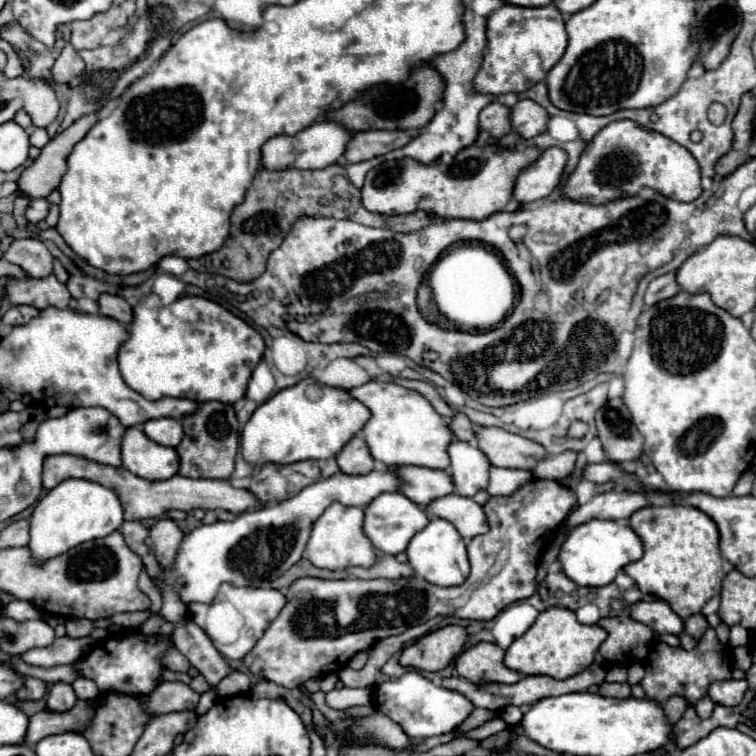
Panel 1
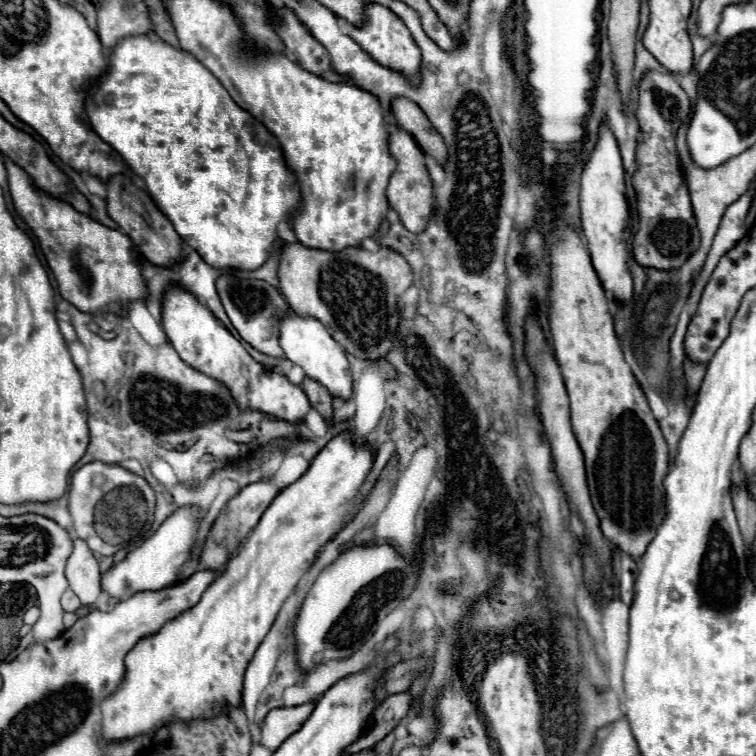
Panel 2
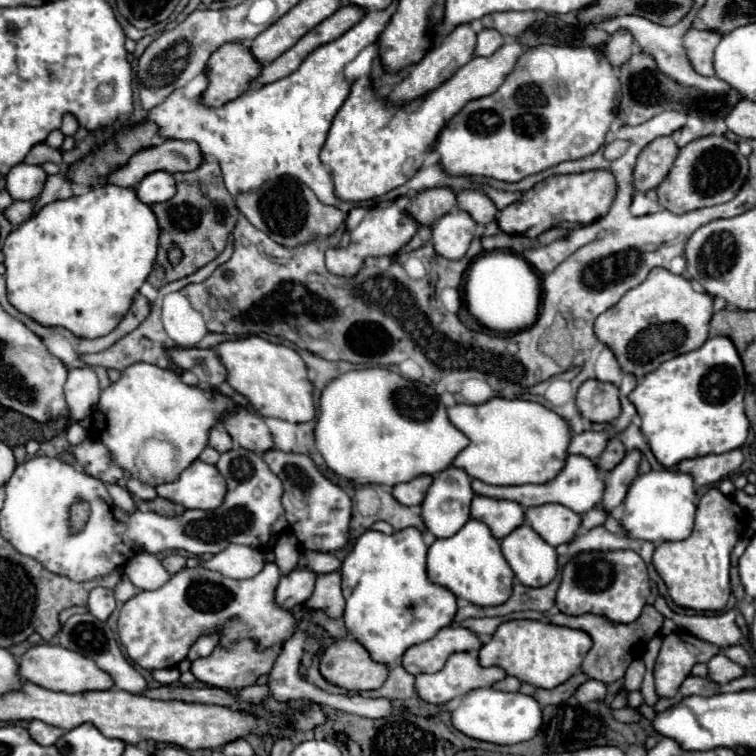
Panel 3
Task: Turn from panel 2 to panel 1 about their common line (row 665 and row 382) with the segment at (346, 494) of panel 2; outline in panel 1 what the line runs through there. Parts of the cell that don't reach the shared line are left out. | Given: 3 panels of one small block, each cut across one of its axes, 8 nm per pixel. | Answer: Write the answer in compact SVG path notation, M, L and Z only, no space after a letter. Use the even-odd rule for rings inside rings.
M148 294L142 304L134 306L130 338L120 346L118 364L124 382L148 400L172 396L190 398L194 402L218 400L224 404L234 404L240 398L244 398L252 370L262 360L264 350L264 340L252 326L248 326L242 318L234 316L232 312L228 312L212 300L200 296L182 296L176 302L162 306L156 294Z

